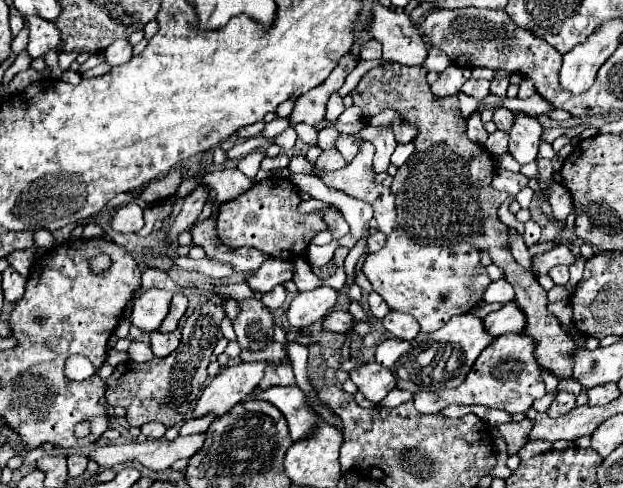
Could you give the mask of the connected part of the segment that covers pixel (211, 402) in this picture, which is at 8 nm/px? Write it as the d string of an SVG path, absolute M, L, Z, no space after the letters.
M237 364L231 368L223 368L209 386L205 386L197 406L193 410L193 418L201 418L201 414L227 414L235 404L243 402L251 390L261 382L265 364Z

